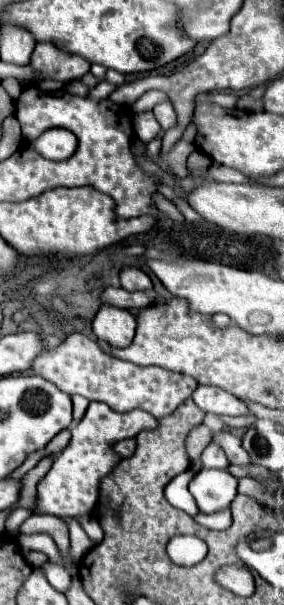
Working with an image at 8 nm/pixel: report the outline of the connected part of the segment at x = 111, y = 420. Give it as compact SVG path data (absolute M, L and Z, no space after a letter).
M90 402L84 418L72 426L72 440L64 452L58 454L50 472L38 484L38 514L54 514L54 516L84 516L90 514L98 500L98 484L100 478L110 474L114 464L120 458L114 454L114 442L134 438L142 430L156 428L158 420L154 416L146 416L146 412L126 412L126 416L114 412L108 404Z

